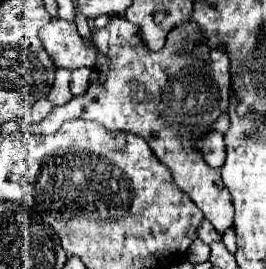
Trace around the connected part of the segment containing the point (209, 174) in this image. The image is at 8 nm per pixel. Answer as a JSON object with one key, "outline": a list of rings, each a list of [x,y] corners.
{"outline":[[[111,18],[107,26],[91,30],[91,42],[97,48],[97,64],[89,76],[89,90],[83,96],[73,96],[67,104],[53,108],[43,124],[31,126],[31,132],[55,134],[63,122],[83,118],[99,122],[107,130],[141,136],[151,146],[153,154],[173,172],[175,184],[203,210],[215,230],[225,232],[233,226],[233,200],[229,190],[225,190],[220,168],[207,166],[203,154],[195,148],[195,142],[211,130],[213,120],[227,108],[227,100],[219,96],[213,76],[191,76],[187,72],[185,62],[189,56],[179,54],[179,50],[191,50],[197,40],[201,40],[201,36],[195,24],[187,22],[169,32],[163,50],[151,52],[139,40],[139,26],[125,18]]]}

